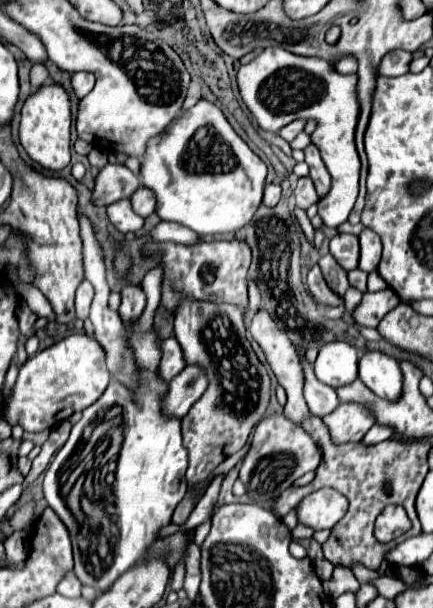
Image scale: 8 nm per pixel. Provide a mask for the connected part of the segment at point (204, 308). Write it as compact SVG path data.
M184 300L176 310L174 334L182 348L186 366L196 364L208 374L208 390L182 418L184 448L190 456L186 472L188 492L176 506L172 522L176 526L184 526L200 500L198 486L208 484L214 468L232 456L232 452L240 450L248 440L246 434L250 434L260 418L264 418L270 402L270 376L248 342L242 312L236 306Z

